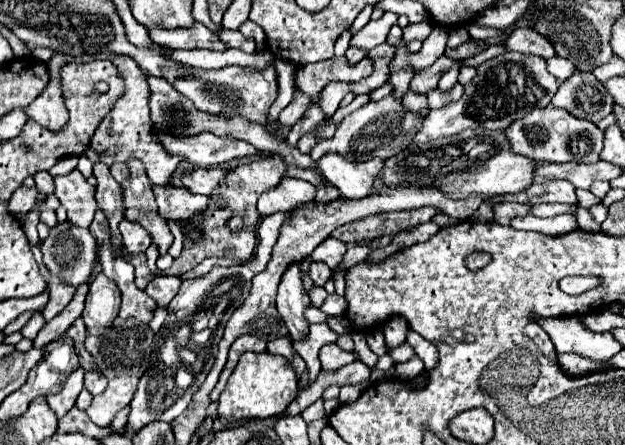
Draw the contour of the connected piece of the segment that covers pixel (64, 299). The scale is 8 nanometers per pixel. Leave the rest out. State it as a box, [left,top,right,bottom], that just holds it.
[31,245,76,322]

